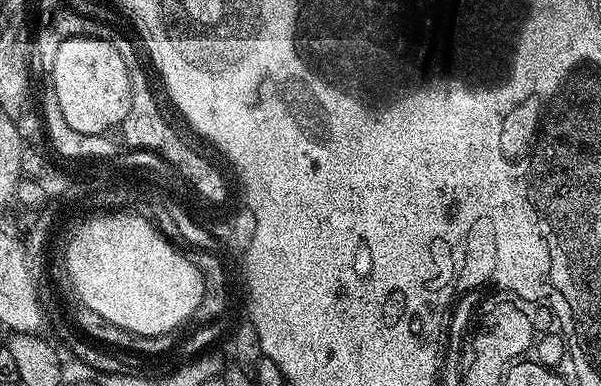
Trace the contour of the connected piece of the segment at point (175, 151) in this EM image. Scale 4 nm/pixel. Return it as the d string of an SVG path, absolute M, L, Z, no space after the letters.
M114 24L109 31L90 31L88 35L93 39L116 42L120 55L123 57L123 63L127 67L128 77L131 81L131 107L119 128L119 133L122 133L127 143L126 146L134 150L158 152L161 158L182 176L192 192L194 190L209 203L223 202L229 191L222 173L205 156L197 153L189 144L185 143L168 121L159 114L159 107L151 91L149 79L141 67L136 51L132 49L132 43L119 38L120 30Z

